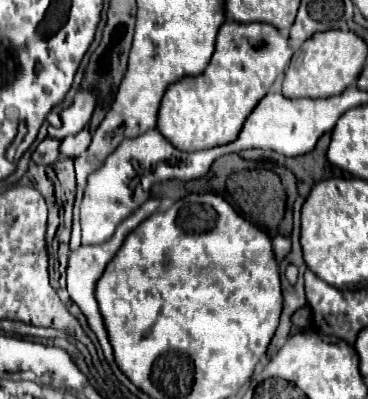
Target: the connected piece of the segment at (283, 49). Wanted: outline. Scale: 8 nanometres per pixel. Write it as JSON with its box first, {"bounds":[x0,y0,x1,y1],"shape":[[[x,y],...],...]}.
{"bounds":[158,22,292,150],"shape":[[[224,22],[204,74],[178,80],[168,88],[158,112],[158,130],[180,150],[206,150],[236,140],[244,120],[266,96],[292,58],[288,38],[264,22]]]}

